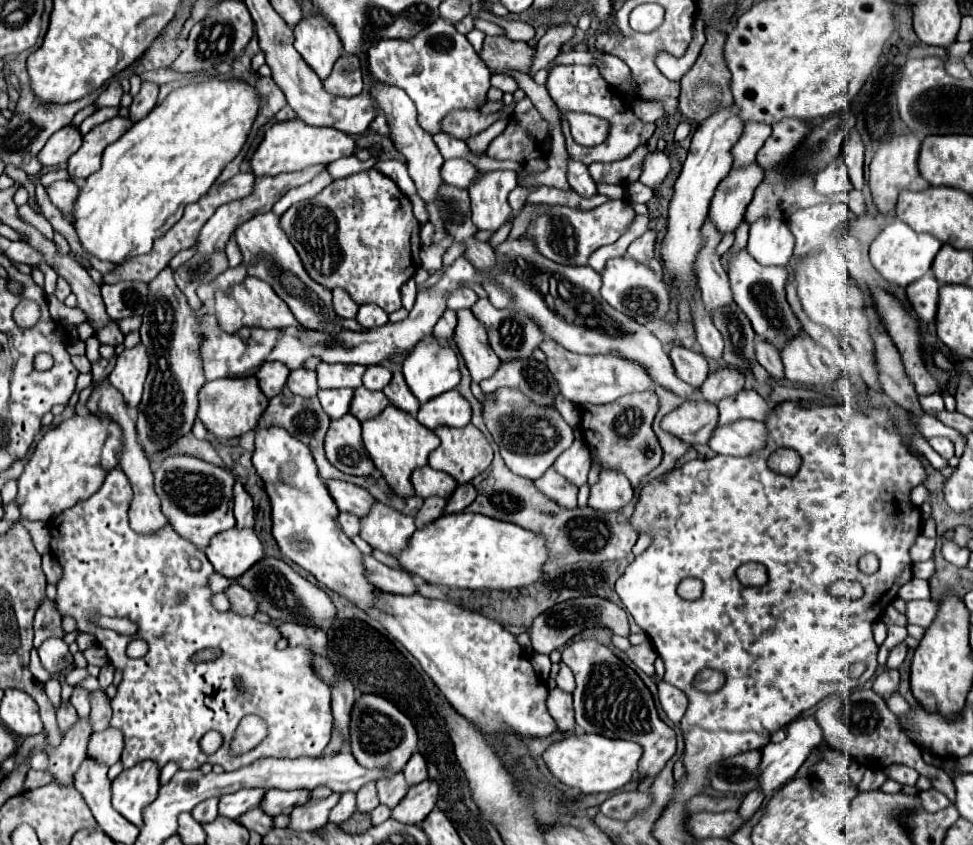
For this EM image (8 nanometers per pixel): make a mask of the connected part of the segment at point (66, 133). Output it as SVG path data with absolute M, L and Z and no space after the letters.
M65 126L61 128L57 134L53 134L53 138L49 138L49 142L43 146L43 150L39 152L39 162L43 166L55 166L61 162L67 162L71 154L75 154L75 150L79 150L81 146L81 132L75 126Z

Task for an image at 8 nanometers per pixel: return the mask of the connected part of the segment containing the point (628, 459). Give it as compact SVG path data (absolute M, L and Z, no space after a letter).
M645 390L641 394L621 396L611 404L603 406L583 406L581 408L581 424L579 430L583 440L589 444L591 456L597 456L601 468L617 468L621 470L633 488L639 488L641 480L659 466L663 458L663 450L653 432L653 418L659 410L659 398L653 390Z

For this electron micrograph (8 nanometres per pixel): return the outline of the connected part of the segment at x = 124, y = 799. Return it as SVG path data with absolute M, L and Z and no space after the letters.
M141 762L123 770L111 782L111 804L137 828L143 826L143 808L157 798L159 766L157 762Z

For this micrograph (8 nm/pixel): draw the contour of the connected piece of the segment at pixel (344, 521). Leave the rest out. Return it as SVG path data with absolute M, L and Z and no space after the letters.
M341 512L341 514L339 514L339 522L341 522L341 526L343 526L343 532L345 532L349 538L357 536L359 530L361 530L361 526L359 526L359 518L355 518L353 514L345 514L345 512Z

